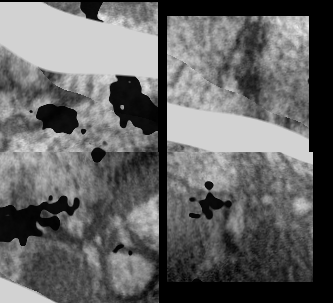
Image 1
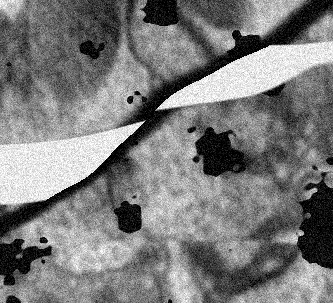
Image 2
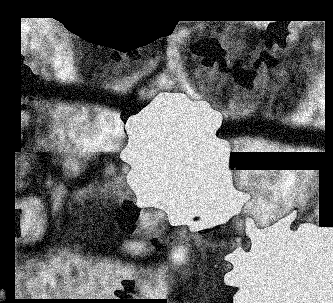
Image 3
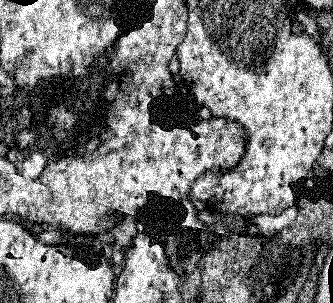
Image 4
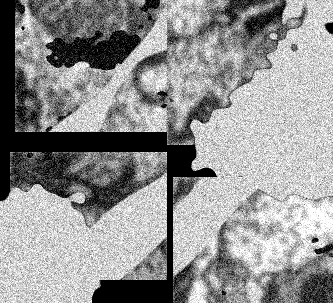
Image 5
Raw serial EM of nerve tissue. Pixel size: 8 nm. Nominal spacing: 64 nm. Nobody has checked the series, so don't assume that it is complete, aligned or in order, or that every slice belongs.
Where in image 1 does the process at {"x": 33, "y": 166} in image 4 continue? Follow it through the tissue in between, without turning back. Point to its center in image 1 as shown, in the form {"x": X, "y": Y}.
{"x": 93, "y": 257}

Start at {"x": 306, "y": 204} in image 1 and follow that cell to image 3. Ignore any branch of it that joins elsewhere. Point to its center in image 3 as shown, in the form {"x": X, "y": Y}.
{"x": 178, "y": 256}

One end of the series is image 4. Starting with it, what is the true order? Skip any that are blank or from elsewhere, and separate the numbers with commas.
4, 2, 5, 3, 1

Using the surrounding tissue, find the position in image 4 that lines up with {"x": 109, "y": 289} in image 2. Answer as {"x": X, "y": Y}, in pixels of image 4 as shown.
{"x": 257, "y": 231}

